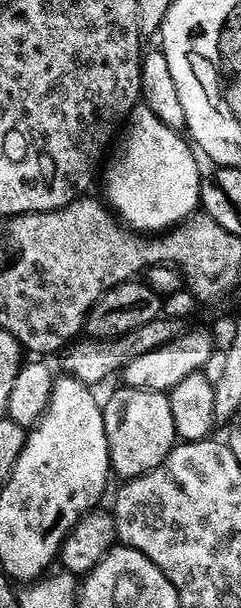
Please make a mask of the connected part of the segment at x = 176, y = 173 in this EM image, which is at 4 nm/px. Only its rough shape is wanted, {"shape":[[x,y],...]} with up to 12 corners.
{"shape":[[148,105],[108,169],[129,230],[163,234],[201,208],[193,146]]}

